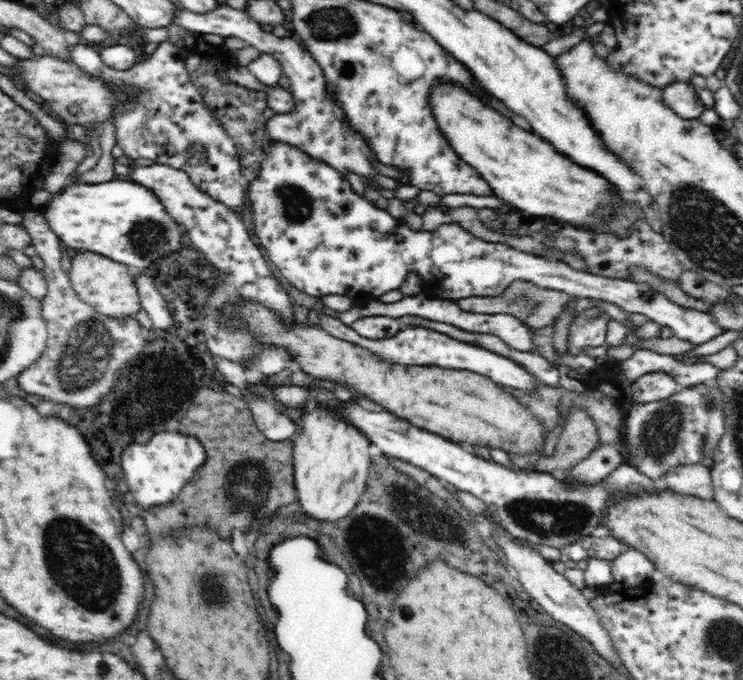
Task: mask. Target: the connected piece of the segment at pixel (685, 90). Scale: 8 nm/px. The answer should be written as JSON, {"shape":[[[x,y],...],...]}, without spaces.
{"shape":[[[672,82],[661,90],[664,104],[684,120],[700,118],[707,112],[693,82]]]}

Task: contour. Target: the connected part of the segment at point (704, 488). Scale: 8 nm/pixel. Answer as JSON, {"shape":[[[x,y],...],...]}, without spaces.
{"shape":[[[708,463],[686,464],[668,470],[660,482],[662,487],[668,487],[678,494],[686,494],[712,500],[714,489]]]}

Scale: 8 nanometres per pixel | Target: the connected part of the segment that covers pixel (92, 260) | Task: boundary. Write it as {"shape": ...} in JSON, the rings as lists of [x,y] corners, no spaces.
{"shape":[[[83,251],[70,253],[71,267],[68,271],[73,289],[82,302],[88,303],[96,312],[112,318],[135,317],[140,308],[138,288],[128,268],[120,262],[112,262],[101,254]]]}

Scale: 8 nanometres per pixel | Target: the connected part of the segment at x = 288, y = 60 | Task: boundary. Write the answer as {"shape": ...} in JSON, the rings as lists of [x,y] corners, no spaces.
{"shape":[[[226,4],[219,5],[219,8],[210,10],[206,14],[196,14],[179,7],[172,22],[182,25],[198,36],[208,33],[240,38],[248,45],[257,48],[260,54],[268,53],[274,56],[282,66],[284,82],[293,95],[295,106],[287,113],[276,113],[270,120],[266,120],[267,142],[295,146],[314,160],[325,162],[343,175],[354,172],[366,182],[366,185],[378,191],[381,189],[381,186],[374,182],[374,178],[378,176],[374,164],[378,164],[379,160],[374,157],[370,143],[351,128],[351,124],[346,120],[344,109],[341,109],[339,104],[329,96],[326,91],[324,70],[318,65],[316,59],[307,50],[302,49],[297,41],[291,39],[290,35],[280,38],[272,31],[263,30],[260,23],[246,11],[230,8]]]}

